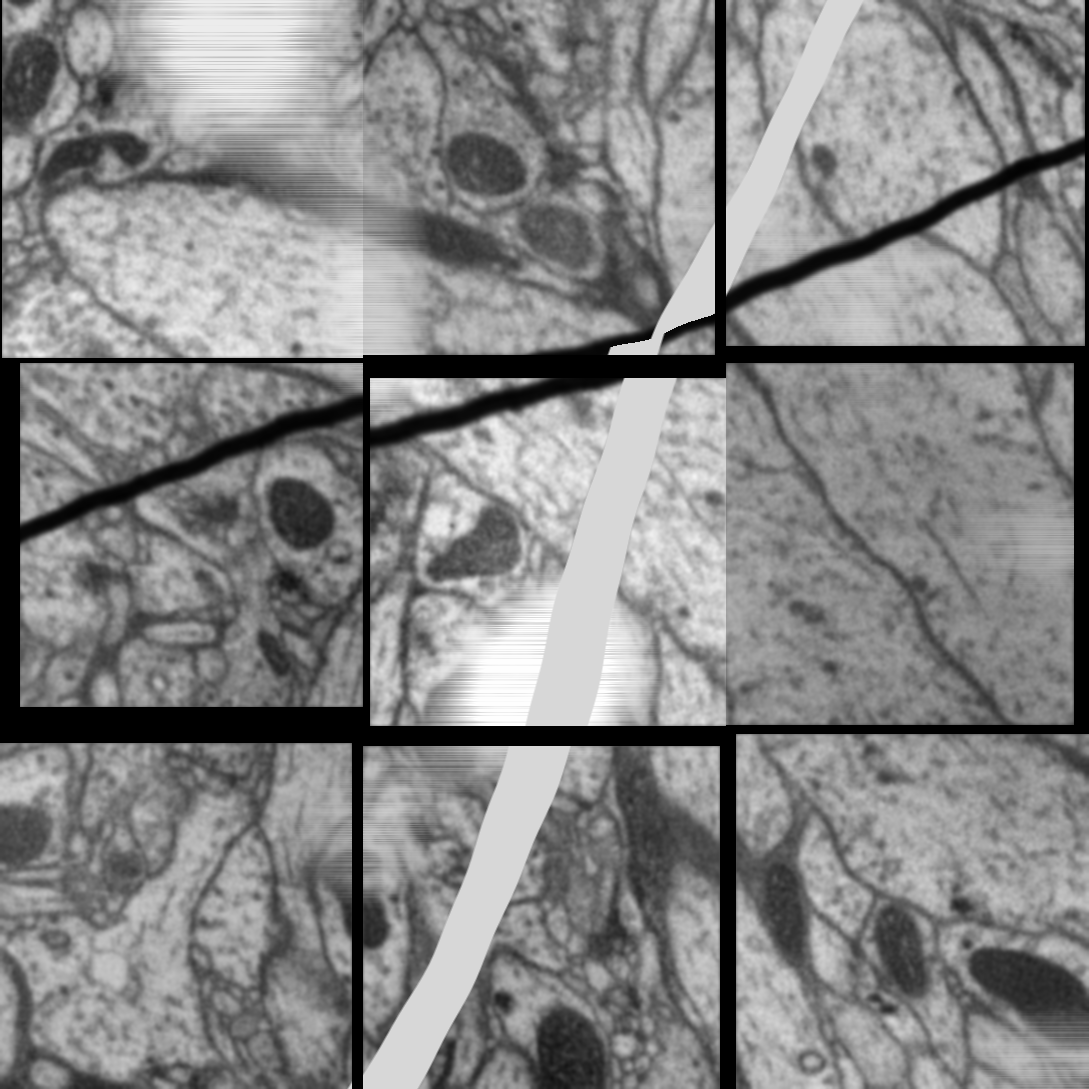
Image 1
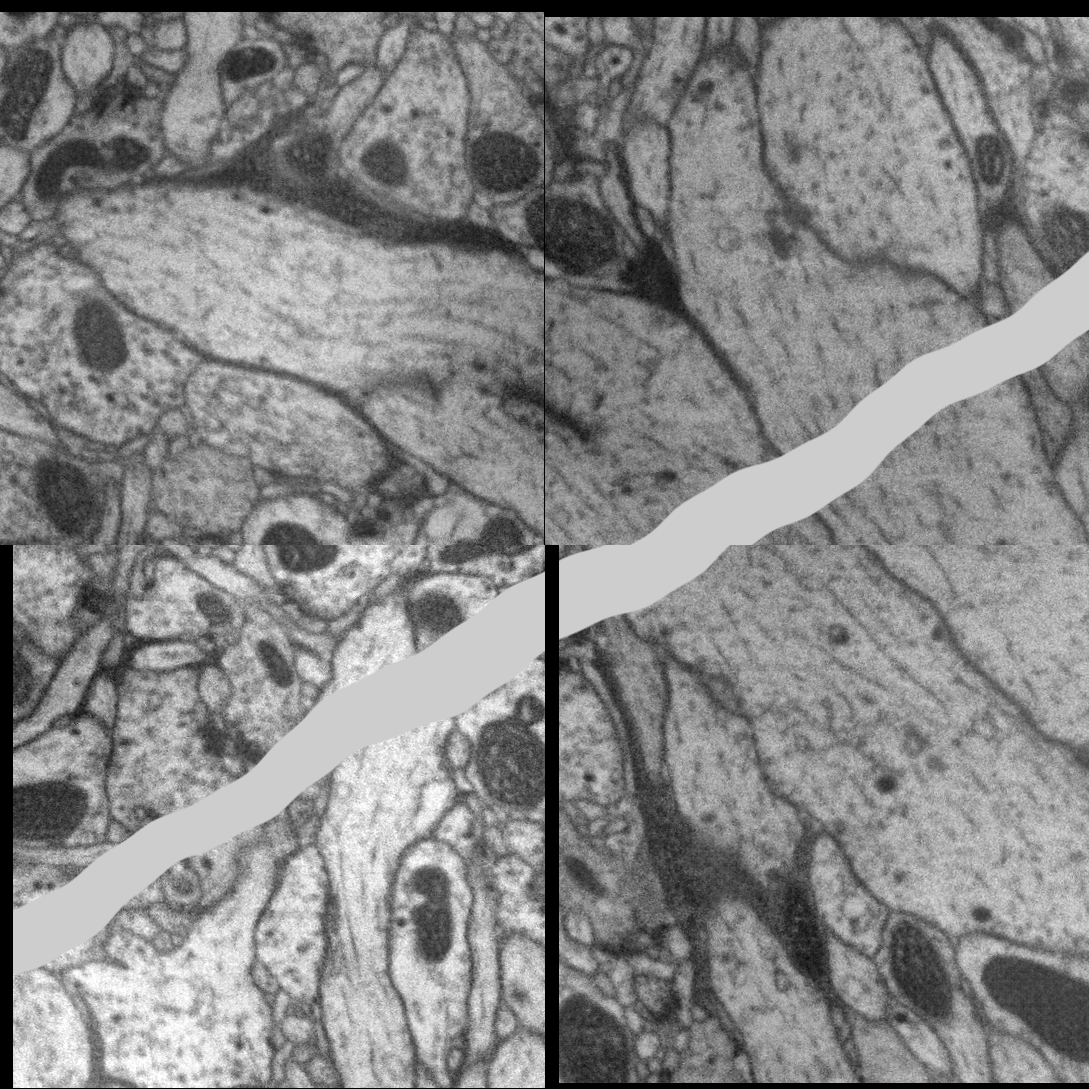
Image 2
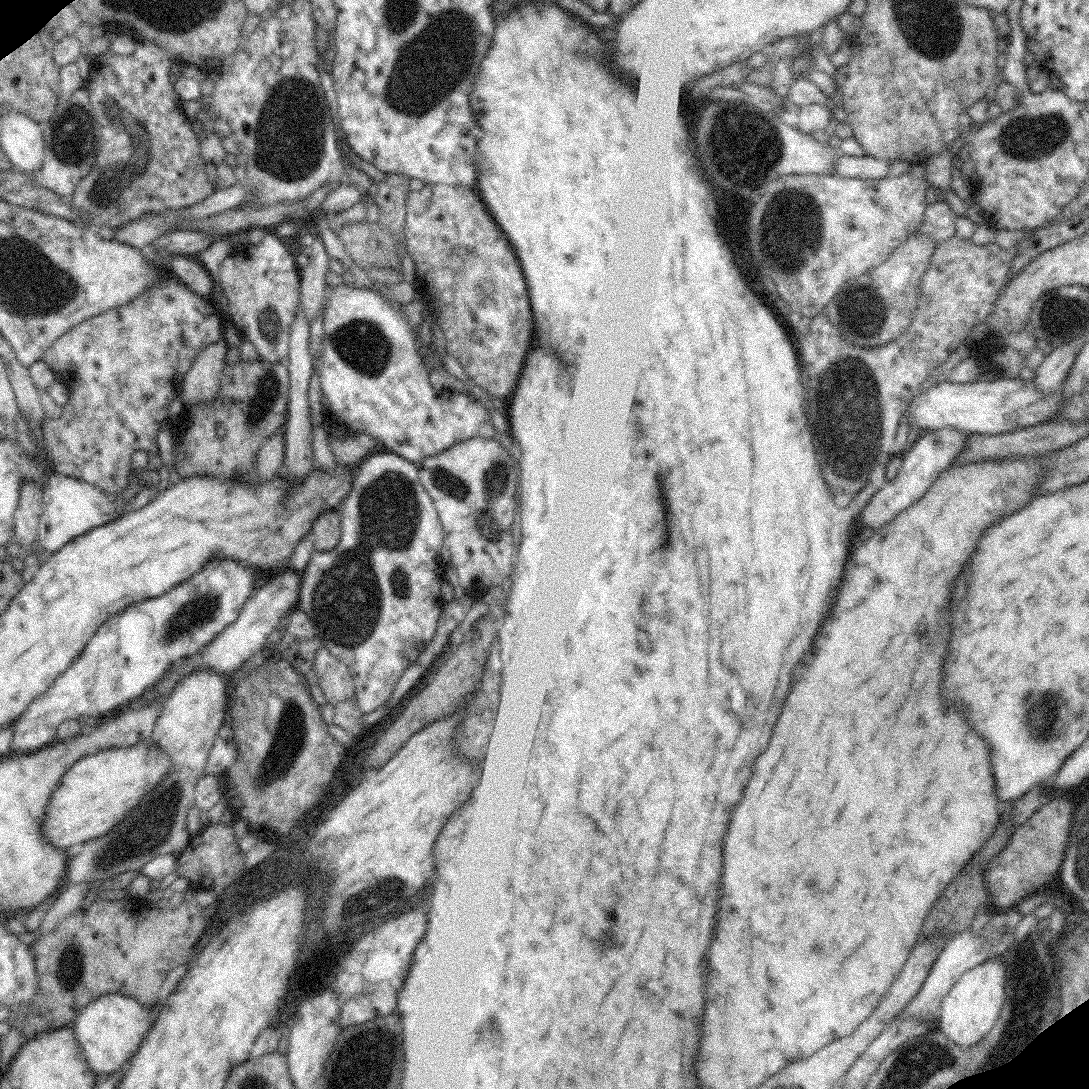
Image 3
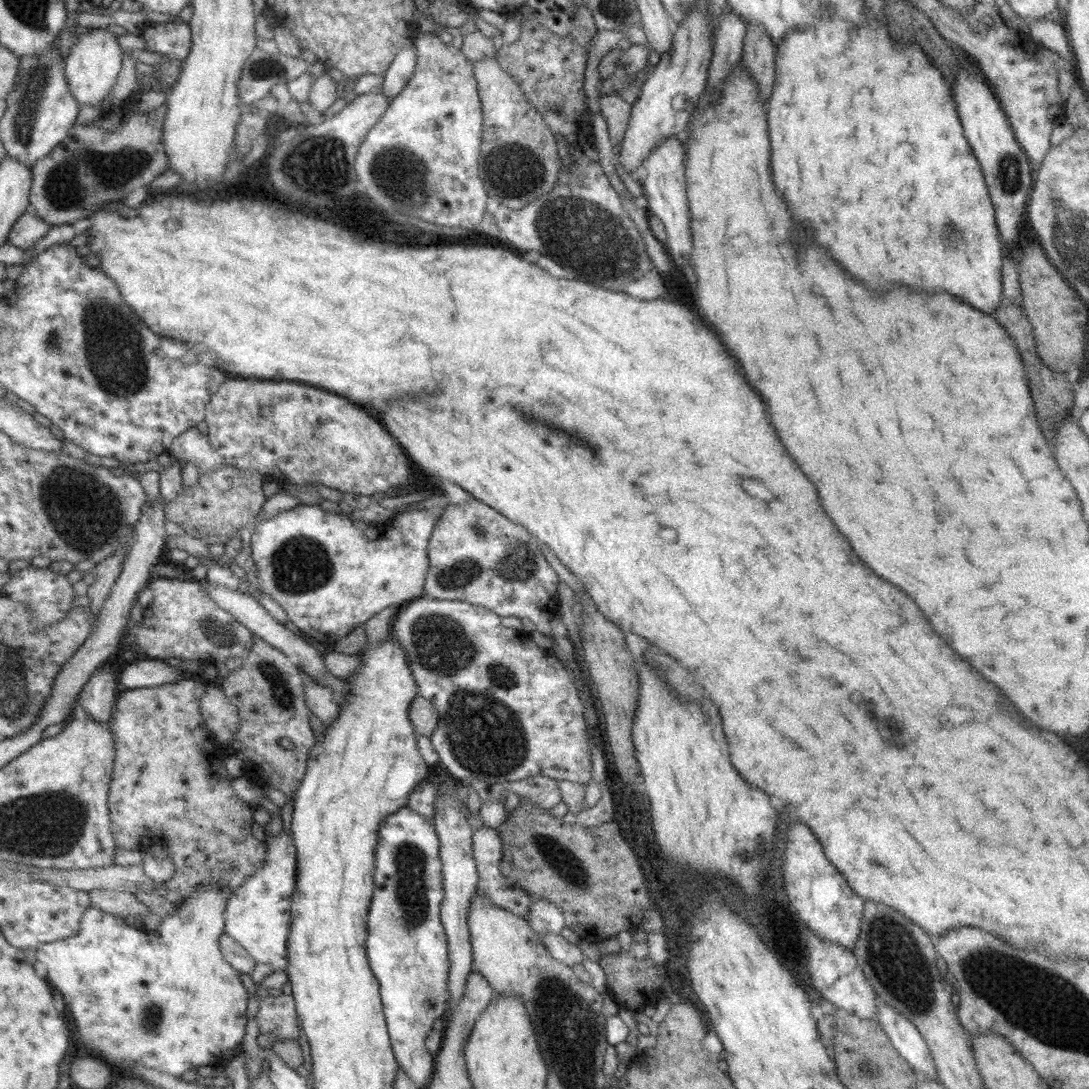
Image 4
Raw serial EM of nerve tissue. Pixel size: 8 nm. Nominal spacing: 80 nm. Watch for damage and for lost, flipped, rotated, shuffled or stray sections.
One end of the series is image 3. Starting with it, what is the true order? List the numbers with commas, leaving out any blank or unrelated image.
3, 4, 2, 1

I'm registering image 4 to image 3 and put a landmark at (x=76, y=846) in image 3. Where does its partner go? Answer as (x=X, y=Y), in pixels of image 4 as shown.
(x=549, y=1088)

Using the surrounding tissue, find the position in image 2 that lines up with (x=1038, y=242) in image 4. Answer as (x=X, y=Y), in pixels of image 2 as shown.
(x=1021, y=231)

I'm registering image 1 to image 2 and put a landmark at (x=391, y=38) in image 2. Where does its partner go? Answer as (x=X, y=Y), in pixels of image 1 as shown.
(x=363, y=33)

